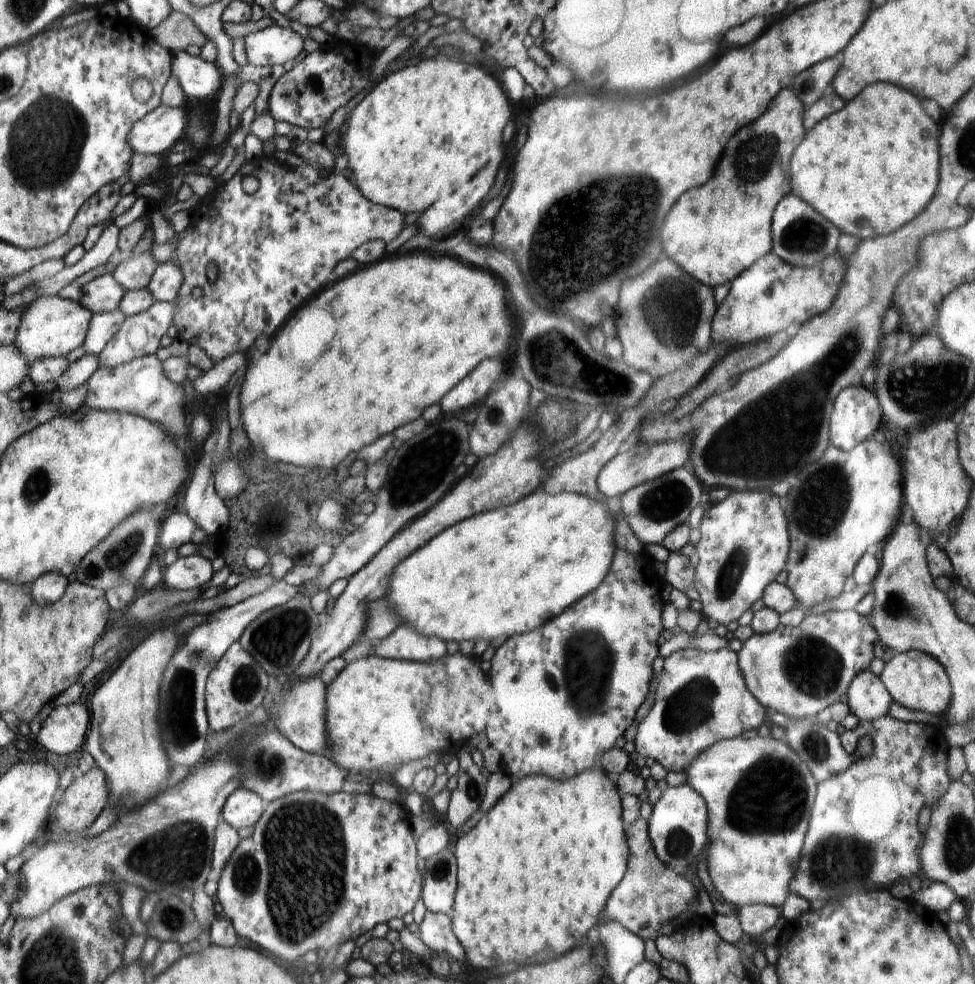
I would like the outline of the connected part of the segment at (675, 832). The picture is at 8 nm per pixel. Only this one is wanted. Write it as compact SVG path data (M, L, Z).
M689 783L668 786L663 791L663 796L653 806L647 823L654 852L665 865L675 871L682 873L692 861L695 861L697 854L706 848L706 842L709 839L707 804Z

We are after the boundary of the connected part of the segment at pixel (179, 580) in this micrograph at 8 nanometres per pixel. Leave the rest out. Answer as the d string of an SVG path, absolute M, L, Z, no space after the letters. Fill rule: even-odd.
M202 555L180 557L170 566L166 566L164 585L179 591L198 590L214 576L214 573L211 560Z

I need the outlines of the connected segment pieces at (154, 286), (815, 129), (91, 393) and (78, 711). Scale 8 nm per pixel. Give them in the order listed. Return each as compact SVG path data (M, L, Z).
M171 259L155 268L147 289L154 301L169 303L177 300L183 274Z
M876 82L865 86L851 101L846 102L844 108L838 112L819 120L808 132L804 140L796 147L789 162L790 194L807 202L814 210L817 210L826 220L829 220L840 233L846 233L861 239L871 239L884 236L895 231L897 228L908 224L915 216L918 216L925 206L936 194L940 176L940 153L938 150L938 126L932 122L932 118L926 116L916 96L902 90L900 86L888 84L888 82Z
M156 355L138 357L130 362L111 367L100 363L94 374L85 382L87 398L85 406L90 410L132 413L160 424L166 432L184 436L184 412L182 412L182 390L180 384L173 383L162 370L162 362Z
M80 702L55 706L40 727L38 742L54 754L76 752L91 726L90 716Z

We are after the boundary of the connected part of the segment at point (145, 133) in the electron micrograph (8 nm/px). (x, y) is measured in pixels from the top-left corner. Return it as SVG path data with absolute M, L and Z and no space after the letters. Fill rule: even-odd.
M157 106L132 128L130 144L137 153L162 156L184 134L184 126L182 108Z

